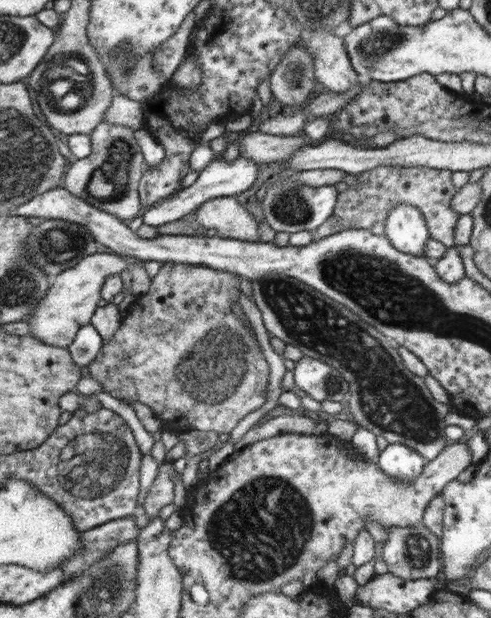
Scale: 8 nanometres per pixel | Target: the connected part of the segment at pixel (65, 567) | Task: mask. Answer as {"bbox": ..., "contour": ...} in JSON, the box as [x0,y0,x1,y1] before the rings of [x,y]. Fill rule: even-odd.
{"bbox":[61,515,139,576],"contour":[[[133,515],[112,519],[90,530],[79,531],[81,550],[62,563],[61,571],[66,576],[85,574],[94,561],[110,555],[119,544],[135,542],[139,528]]]}

